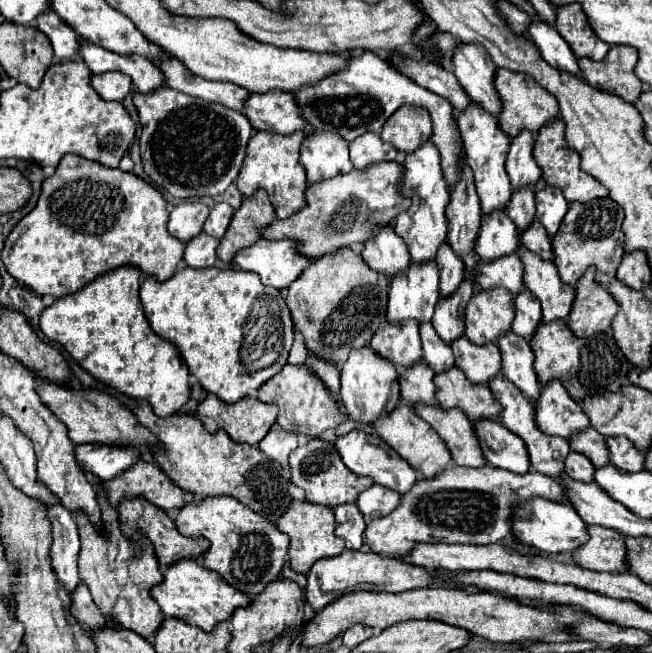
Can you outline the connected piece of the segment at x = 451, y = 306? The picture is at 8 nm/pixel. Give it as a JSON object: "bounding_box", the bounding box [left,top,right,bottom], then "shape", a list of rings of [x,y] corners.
{"bounding_box":[432,279,472,343],"shape":[[[464,279],[454,293],[438,299],[432,325],[446,343],[452,343],[460,335],[464,335],[464,309],[472,293],[472,281]]]}

